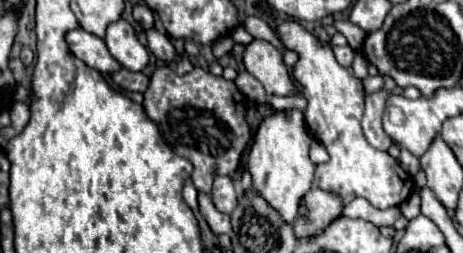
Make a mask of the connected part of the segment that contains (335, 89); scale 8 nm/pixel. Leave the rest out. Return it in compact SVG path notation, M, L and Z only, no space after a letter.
M278 20L278 38L286 44L288 50L296 50L300 54L300 60L294 66L294 78L304 88L302 94L308 100L304 118L310 134L322 142L330 154L328 162L316 166L314 186L338 194L344 204L358 196L366 198L374 208L380 210L402 204L412 194L414 180L408 172L402 170L398 160L390 158L382 150L374 150L366 142L360 128L364 114L362 80L354 78L352 68L338 66L330 46L320 44L318 38L314 38L304 26L290 20Z

